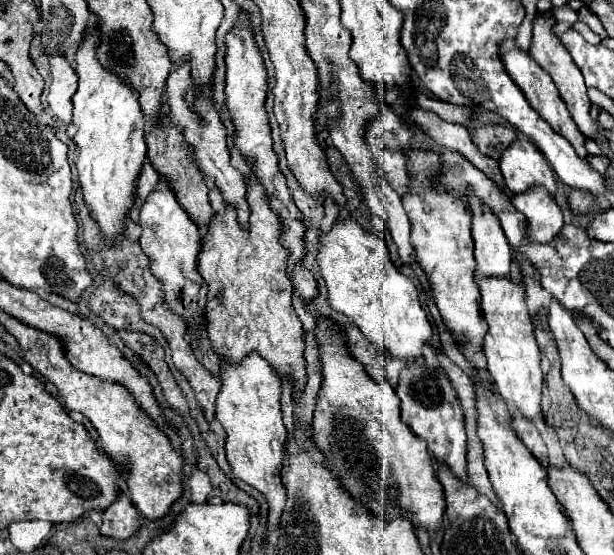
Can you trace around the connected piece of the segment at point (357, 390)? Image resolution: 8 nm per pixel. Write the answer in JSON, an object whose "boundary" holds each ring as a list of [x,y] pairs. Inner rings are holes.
{"boundary":[[[319,319],[315,335],[317,343],[321,345],[319,351],[323,363],[323,387],[319,391],[317,409],[313,413],[313,441],[317,443],[319,451],[325,453],[327,465],[339,477],[341,485],[375,515],[377,513],[385,517],[411,515],[413,525],[421,525],[427,531],[443,529],[445,499],[443,487],[433,471],[433,457],[429,457],[425,441],[421,441],[421,437],[413,437],[409,425],[401,421],[395,389],[389,383],[381,385],[367,377],[363,367],[347,353],[347,347],[343,345],[343,335],[335,323]]]}

